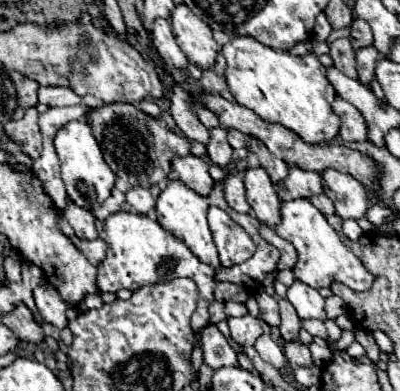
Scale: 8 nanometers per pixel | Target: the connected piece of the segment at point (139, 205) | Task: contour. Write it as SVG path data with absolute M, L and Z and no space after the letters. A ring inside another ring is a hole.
M132 187L126 193L126 201L134 207L134 211L146 215L150 209L154 209L154 197L146 187Z

